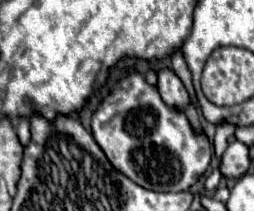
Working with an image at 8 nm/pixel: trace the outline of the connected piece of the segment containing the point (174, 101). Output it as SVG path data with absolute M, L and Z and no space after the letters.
M164 68L158 72L158 90L160 90L162 100L168 106L184 110L190 104L190 96L188 96L182 80L170 68Z

